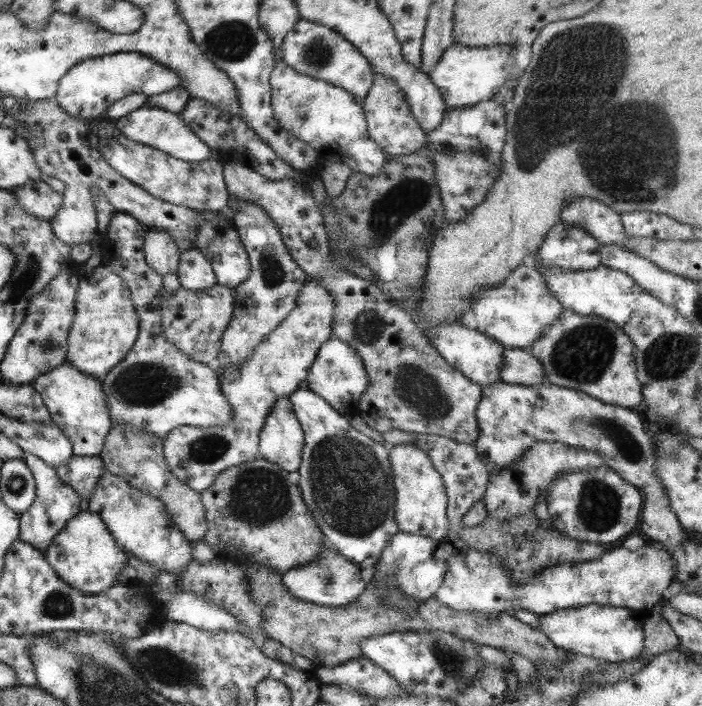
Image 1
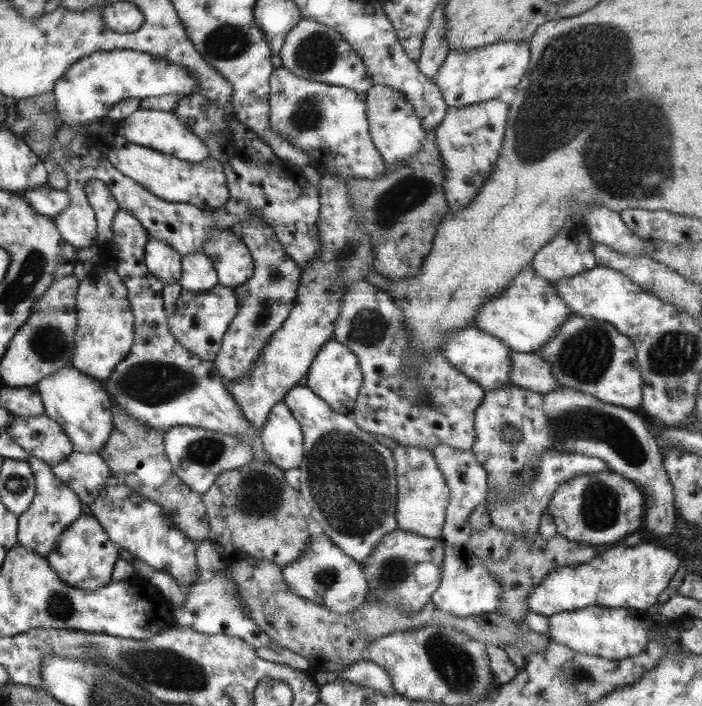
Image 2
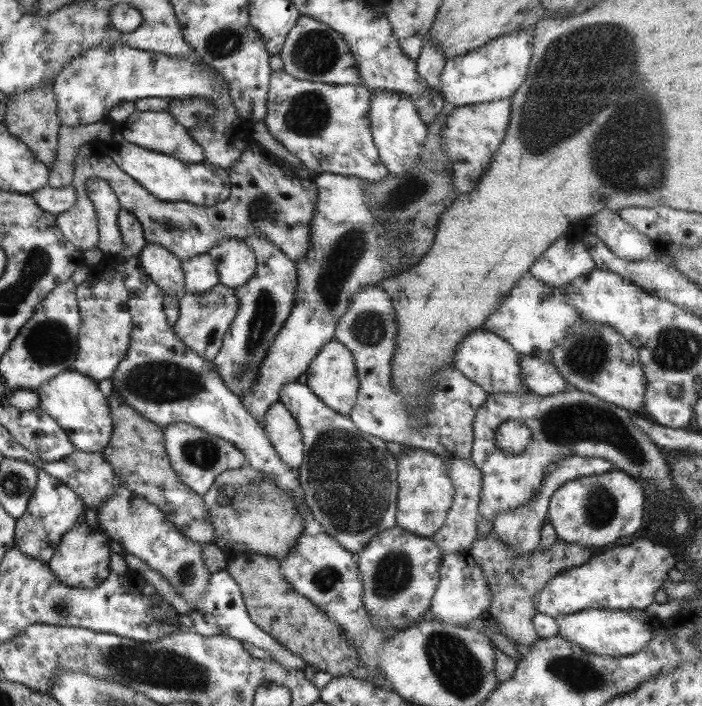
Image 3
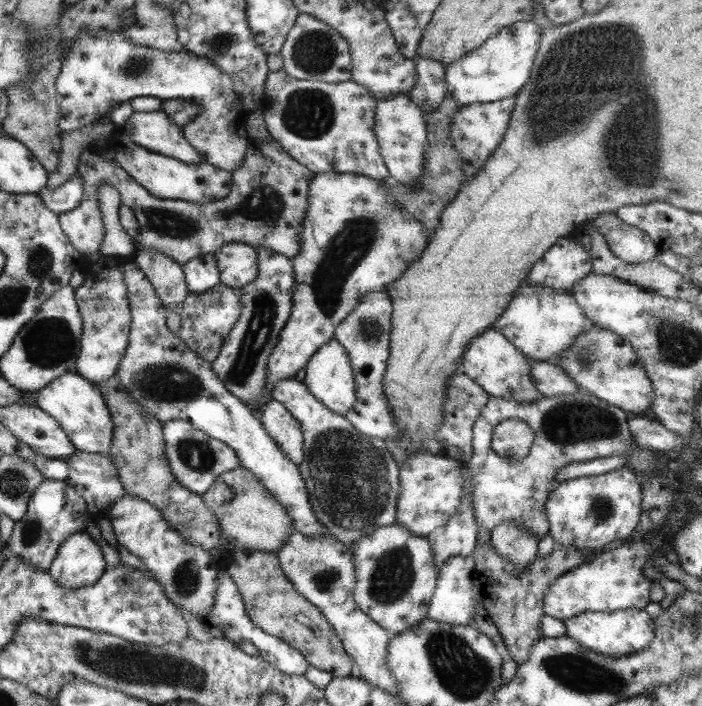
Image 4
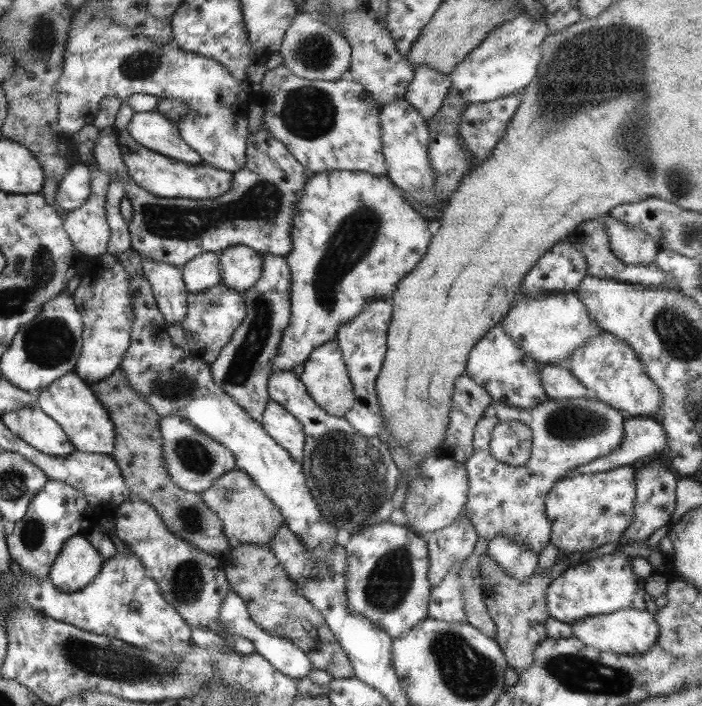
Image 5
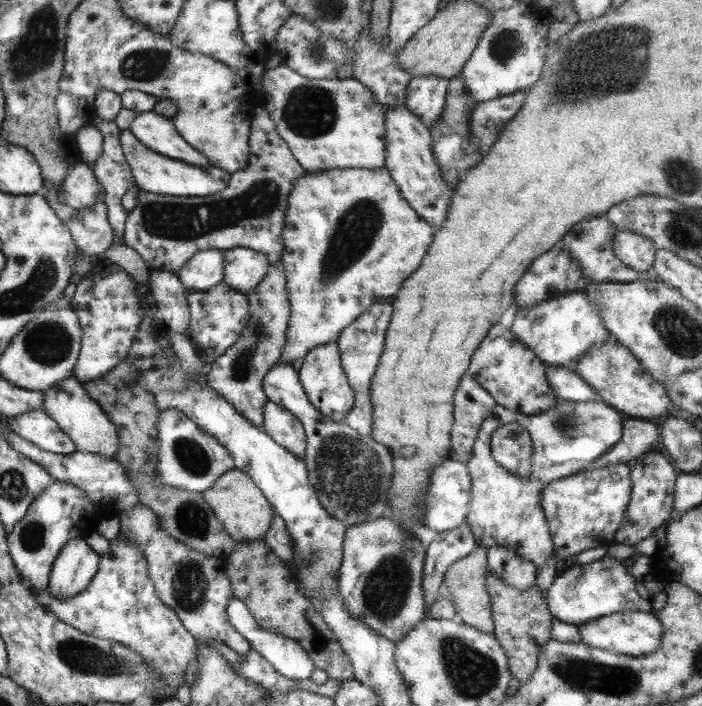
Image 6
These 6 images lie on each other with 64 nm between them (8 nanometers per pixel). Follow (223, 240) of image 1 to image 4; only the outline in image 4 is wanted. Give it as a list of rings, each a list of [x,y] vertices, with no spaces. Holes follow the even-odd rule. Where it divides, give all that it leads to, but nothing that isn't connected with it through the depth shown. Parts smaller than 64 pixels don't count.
[[[241,242],[227,243],[213,253],[220,283],[239,290],[257,276],[256,249]]]

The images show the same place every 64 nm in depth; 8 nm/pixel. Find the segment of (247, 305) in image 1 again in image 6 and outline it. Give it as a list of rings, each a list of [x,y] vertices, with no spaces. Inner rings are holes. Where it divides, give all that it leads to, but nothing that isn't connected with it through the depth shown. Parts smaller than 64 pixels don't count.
[[[274,258],[269,262],[269,269],[265,278],[257,284],[255,290],[246,294],[249,302],[249,319],[243,327],[237,341],[228,350],[225,350],[221,357],[206,365],[205,383],[222,399],[233,405],[237,413],[262,430],[263,406],[268,401],[261,388],[261,378],[278,362],[281,348],[285,344],[285,331],[287,330],[290,304],[285,290],[285,271],[281,261]]]

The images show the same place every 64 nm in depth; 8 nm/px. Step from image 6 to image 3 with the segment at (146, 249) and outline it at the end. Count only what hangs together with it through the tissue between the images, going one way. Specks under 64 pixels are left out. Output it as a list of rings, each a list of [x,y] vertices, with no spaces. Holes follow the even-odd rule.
[[[93,139],[92,141],[88,141],[86,145],[83,145],[81,148],[76,149],[76,154],[73,160],[73,178],[71,179],[70,186],[75,190],[75,203],[73,203],[73,206],[69,208],[66,212],[63,212],[62,214],[59,214],[55,216],[54,220],[57,226],[57,229],[61,231],[61,234],[65,237],[65,240],[67,242],[70,242],[77,250],[83,252],[89,249],[96,248],[97,241],[99,240],[99,232],[97,231],[97,220],[95,217],[95,212],[93,209],[93,204],[91,204],[91,200],[89,200],[89,196],[87,196],[87,190],[85,181],[88,178],[101,178],[101,180],[105,180],[107,184],[110,186],[111,190],[116,194],[117,200],[119,202],[120,209],[127,210],[141,225],[141,229],[143,229],[143,237],[145,237],[145,244],[147,243],[153,243],[154,245],[159,245],[165,249],[167,249],[170,253],[173,253],[177,259],[180,261],[183,261],[185,259],[189,259],[191,257],[205,254],[217,241],[221,241],[221,239],[228,239],[228,238],[235,238],[237,240],[245,240],[245,237],[249,235],[249,233],[257,233],[257,237],[265,237],[267,241],[271,241],[275,247],[279,249],[283,254],[285,254],[286,257],[289,257],[289,260],[292,260],[294,263],[297,260],[301,260],[303,256],[305,256],[305,252],[309,250],[309,224],[311,223],[313,214],[314,214],[314,205],[313,202],[315,202],[315,196],[317,196],[317,191],[315,191],[315,183],[313,181],[313,178],[309,177],[309,174],[307,170],[300,169],[297,167],[291,166],[288,162],[285,162],[285,160],[274,157],[272,154],[269,154],[265,148],[262,146],[259,146],[258,148],[262,148],[261,151],[257,151],[256,149],[249,149],[244,150],[242,154],[240,155],[239,159],[237,161],[233,162],[233,165],[229,166],[228,169],[225,171],[227,172],[229,176],[229,196],[223,200],[223,202],[217,202],[217,204],[214,204],[214,206],[194,206],[192,204],[189,204],[187,201],[185,202],[167,202],[162,201],[161,199],[155,198],[153,195],[150,195],[147,190],[145,190],[143,187],[139,186],[137,182],[135,182],[131,177],[127,176],[113,161],[111,161],[107,157],[107,141],[97,141]]]

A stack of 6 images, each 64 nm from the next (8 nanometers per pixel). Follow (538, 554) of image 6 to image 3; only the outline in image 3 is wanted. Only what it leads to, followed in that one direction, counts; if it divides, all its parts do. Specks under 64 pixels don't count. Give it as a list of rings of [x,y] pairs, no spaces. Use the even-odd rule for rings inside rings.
[[[568,385],[568,388],[563,389],[563,391],[549,396],[541,396],[529,390],[517,394],[487,393],[485,402],[475,413],[472,435],[470,459],[473,461],[475,468],[481,471],[481,490],[479,490],[477,512],[479,517],[483,517],[489,522],[493,522],[495,515],[517,509],[517,507],[525,505],[531,497],[535,497],[539,493],[539,485],[541,485],[541,479],[545,475],[547,465],[551,461],[555,461],[555,459],[563,459],[563,457],[569,457],[573,454],[609,460],[613,464],[613,469],[629,474],[631,478],[642,484],[648,494],[652,495],[653,500],[657,502],[655,508],[652,509],[655,520],[650,523],[651,525],[657,527],[657,522],[663,524],[672,515],[673,499],[669,490],[673,486],[669,476],[670,471],[663,459],[663,451],[659,450],[659,447],[650,441],[647,427],[635,415],[629,415],[629,411],[601,401],[592,394],[581,392],[571,385]],[[507,420],[521,422],[523,426],[527,426],[527,430],[531,434],[525,449],[517,455],[501,451],[493,441],[497,426]]]

